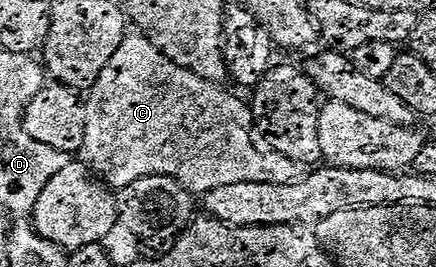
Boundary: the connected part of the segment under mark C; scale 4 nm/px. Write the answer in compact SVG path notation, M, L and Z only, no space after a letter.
M130 33L84 99L85 165L110 188L126 186L143 176L171 176L181 187L197 196L223 188L223 184L291 184L305 177L307 170L302 163L274 150L257 147L252 109L246 103L244 106L235 95L228 94L225 88L175 64L140 33Z

